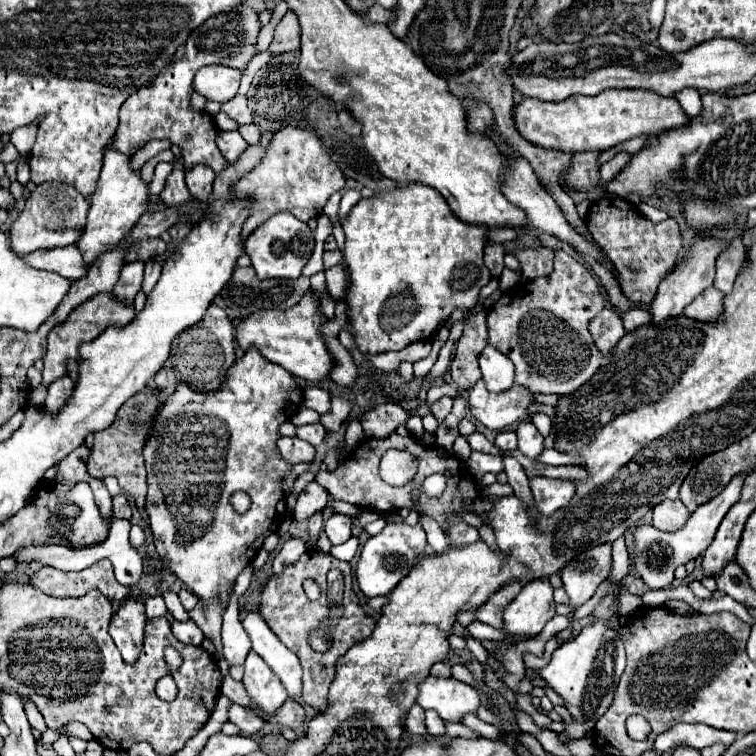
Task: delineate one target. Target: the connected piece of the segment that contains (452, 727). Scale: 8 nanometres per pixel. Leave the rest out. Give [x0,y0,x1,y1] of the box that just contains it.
[447,724,479,740]

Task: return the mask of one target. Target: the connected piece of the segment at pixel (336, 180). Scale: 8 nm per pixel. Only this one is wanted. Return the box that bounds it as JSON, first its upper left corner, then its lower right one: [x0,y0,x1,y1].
[233,126,345,238]

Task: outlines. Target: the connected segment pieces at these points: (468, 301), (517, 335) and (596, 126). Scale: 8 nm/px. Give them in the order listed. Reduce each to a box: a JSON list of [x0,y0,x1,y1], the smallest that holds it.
[[341,184,491,354],[487,250,603,394],[517,90,689,152]]

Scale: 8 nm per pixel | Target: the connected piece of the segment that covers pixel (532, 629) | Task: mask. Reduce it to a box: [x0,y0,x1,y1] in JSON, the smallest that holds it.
[503,578,553,636]

